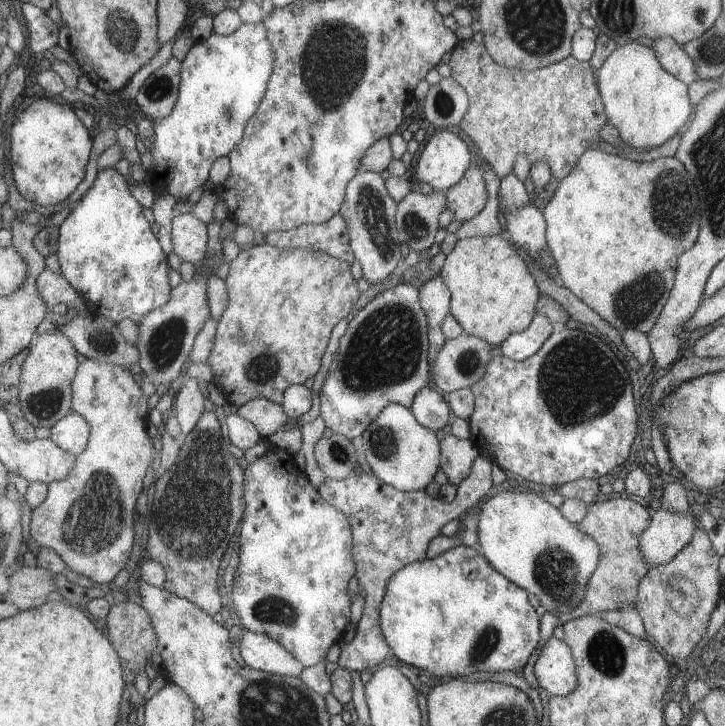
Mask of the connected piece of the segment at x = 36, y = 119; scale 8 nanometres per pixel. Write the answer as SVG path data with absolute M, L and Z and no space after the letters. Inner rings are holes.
M47 97L29 104L10 128L10 142L15 174L11 178L23 199L40 206L56 205L81 182L91 150L91 138L69 106L51 104Z

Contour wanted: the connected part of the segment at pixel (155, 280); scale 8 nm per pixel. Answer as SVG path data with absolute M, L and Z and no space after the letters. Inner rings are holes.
M107 168L97 172L97 177L93 182L93 186L89 188L82 196L81 200L77 202L74 209L69 212L69 215L57 230L57 257L58 266L60 269L61 277L83 298L87 303L88 313L95 317L102 317L106 319L111 325L117 325L121 320L128 318L132 323L139 323L145 315L148 315L150 311L163 307L168 303L169 299L169 266L167 266L167 258L161 251L153 232L149 230L149 222L143 218L141 214L141 206L137 204L137 200L129 194L127 190L127 184L125 184L124 178L119 175L114 168Z

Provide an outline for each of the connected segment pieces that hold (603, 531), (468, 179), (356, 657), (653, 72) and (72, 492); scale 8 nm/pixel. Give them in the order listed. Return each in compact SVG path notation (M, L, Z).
M611 498L603 502L591 503L587 512L576 523L576 528L592 538L599 546L601 553L596 570L585 586L583 599L577 607L560 615L560 624L572 619L593 615L597 612L631 608L637 601L639 582L647 574L649 562L640 554L640 536L649 525L649 514L643 506L631 502L629 498Z
M473 162L453 187L446 191L446 209L461 222L473 219L485 206L485 180L483 172Z
M478 455L468 472L468 476L461 480L461 483L457 487L455 498L452 502L443 502L438 496L431 498L425 494L424 489L418 489L417 491L400 491L383 482L380 482L374 475L371 474L354 474L351 472L346 478L343 479L331 479L325 477L325 480L319 484L317 491L321 494L321 497L332 505L333 508L339 510L349 521L351 526L351 538L352 538L352 556L353 562L355 562L356 579L358 588L365 592L365 603L363 604L363 612L361 619L356 625L355 634L353 638L341 646L341 653L339 654L338 665L343 667L344 670L351 671L363 671L367 670L371 666L377 666L380 664L385 656L387 656L388 644L384 640L383 634L380 632L380 604L384 596L384 589L387 586L387 582L395 572L407 564L414 561L424 560L425 548L429 544L429 540L433 536L440 534L441 528L452 519L458 519L461 513L466 509L474 508L479 504L479 499L484 496L492 485L491 479L491 465L492 462L489 458L483 455Z
M639 41L625 43L615 48L596 72L607 123L617 129L627 146L651 150L681 133L691 114L687 86L672 73L667 74L651 46L639 46Z
M85 357L76 368L71 383L73 413L89 424L87 447L75 457L75 466L65 479L48 485L45 499L31 512L29 536L36 548L50 549L73 572L86 576L93 583L112 582L113 576L123 569L133 542L133 506L141 480L151 460L151 440L147 436L147 394L141 392L128 367L98 362Z

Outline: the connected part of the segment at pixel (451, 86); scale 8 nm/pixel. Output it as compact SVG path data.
M442 78L423 98L425 119L436 129L456 129L468 111L468 94L453 78Z

